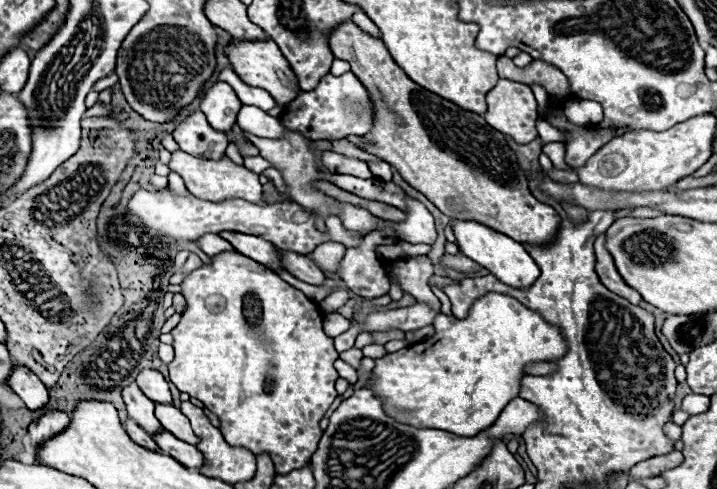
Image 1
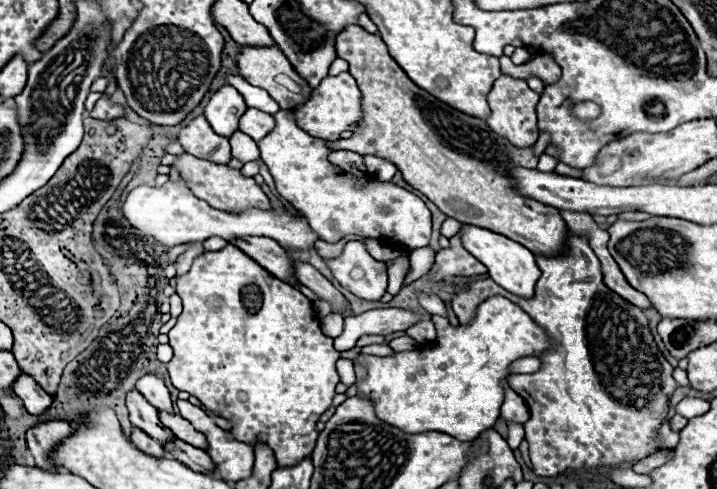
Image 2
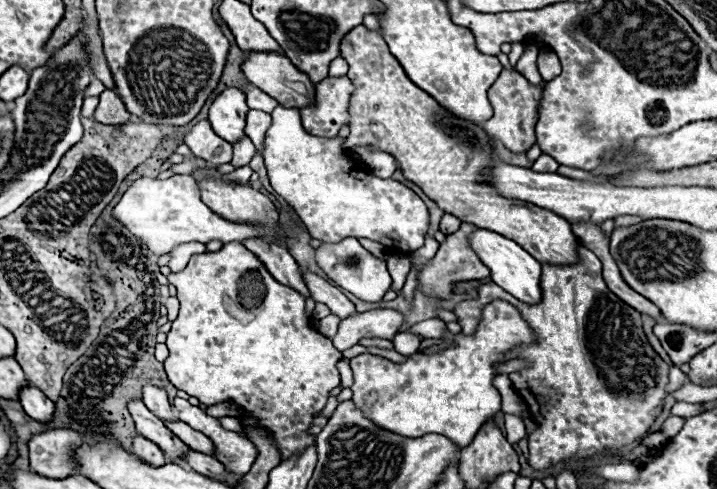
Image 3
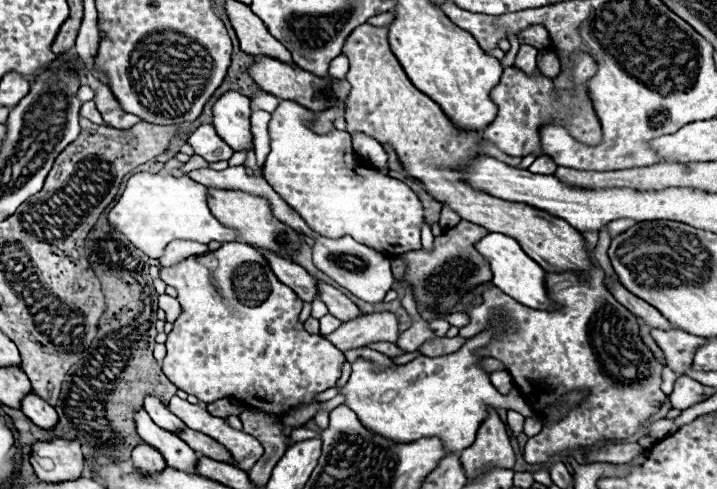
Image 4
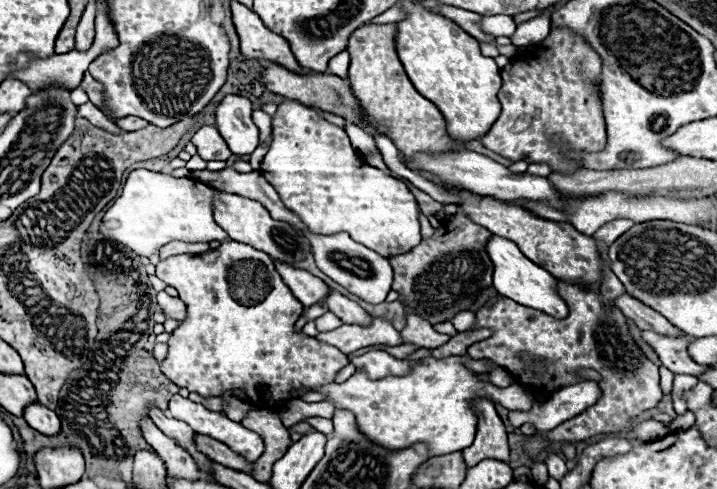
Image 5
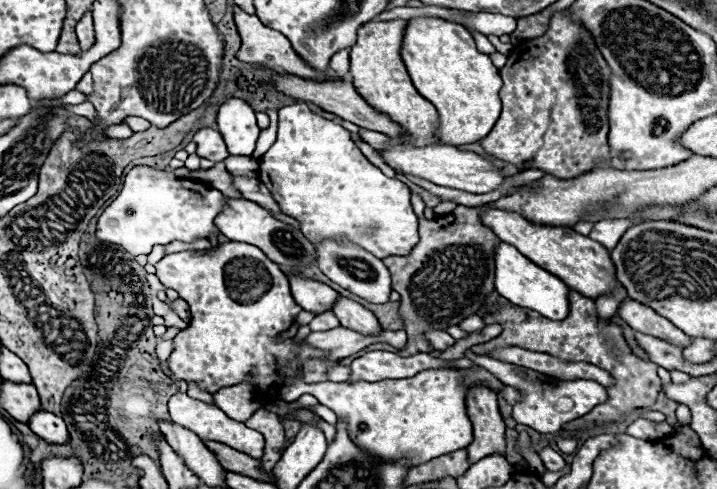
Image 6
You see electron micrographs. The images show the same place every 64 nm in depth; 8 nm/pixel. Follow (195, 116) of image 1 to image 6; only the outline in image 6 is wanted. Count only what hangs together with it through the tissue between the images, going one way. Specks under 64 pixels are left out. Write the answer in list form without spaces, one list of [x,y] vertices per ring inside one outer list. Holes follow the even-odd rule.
[[[200,128],[194,134],[194,142],[198,144],[196,154],[200,158],[212,160],[212,162],[222,162],[222,160],[226,160],[230,156],[228,150],[226,150],[226,144],[222,140],[222,134],[218,130],[214,130],[214,128]]]

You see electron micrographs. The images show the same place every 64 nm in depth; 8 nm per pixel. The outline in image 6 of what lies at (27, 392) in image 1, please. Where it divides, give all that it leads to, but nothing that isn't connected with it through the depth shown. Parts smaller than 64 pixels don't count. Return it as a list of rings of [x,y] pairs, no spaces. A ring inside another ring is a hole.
[[[36,410],[32,414],[32,420],[28,420],[28,426],[46,442],[52,442],[52,444],[66,444],[68,442],[68,430],[66,430],[64,420],[52,412]]]

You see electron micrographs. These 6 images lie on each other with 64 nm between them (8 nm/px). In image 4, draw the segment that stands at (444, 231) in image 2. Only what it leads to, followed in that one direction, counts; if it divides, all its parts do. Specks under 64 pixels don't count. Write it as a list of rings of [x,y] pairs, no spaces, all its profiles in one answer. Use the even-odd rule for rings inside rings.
[[[442,207],[439,225],[443,230],[456,226],[460,220],[461,218],[458,216],[458,214],[456,214],[456,212],[454,212],[450,207]]]

